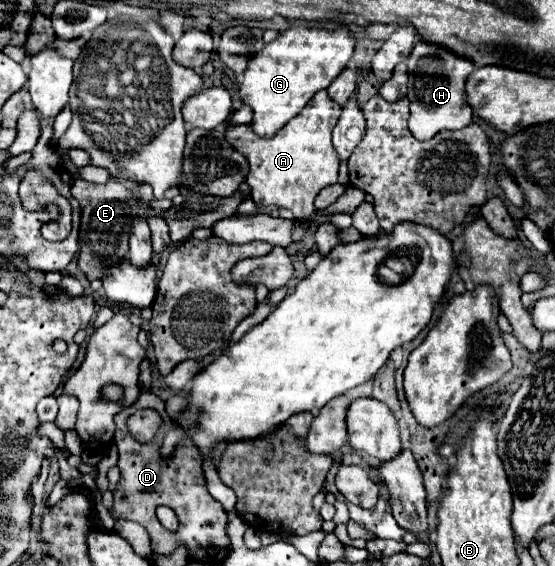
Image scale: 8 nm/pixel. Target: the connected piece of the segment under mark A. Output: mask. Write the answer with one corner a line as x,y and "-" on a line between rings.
320,90
304,106
304,110
272,138
258,136
252,130
252,124
230,124
226,128
228,144
244,154
250,162
246,182
252,188
250,196
258,208
290,208
296,218
310,216
314,212
314,198
318,196
318,192
324,186
334,184
338,178
340,160
332,144
332,128
340,118
340,112
342,106
336,104
326,90

